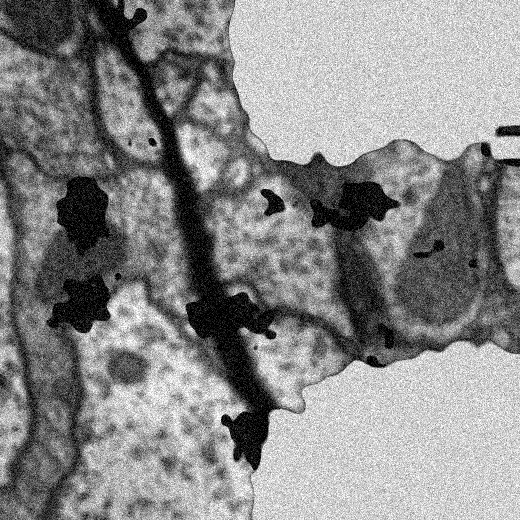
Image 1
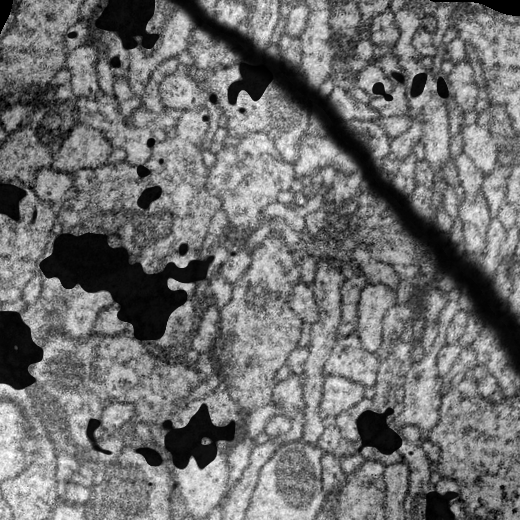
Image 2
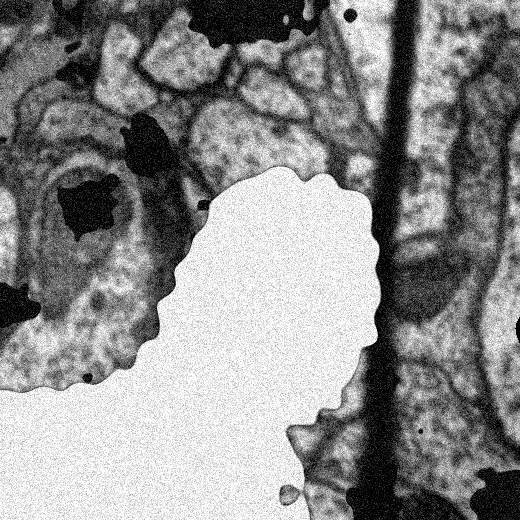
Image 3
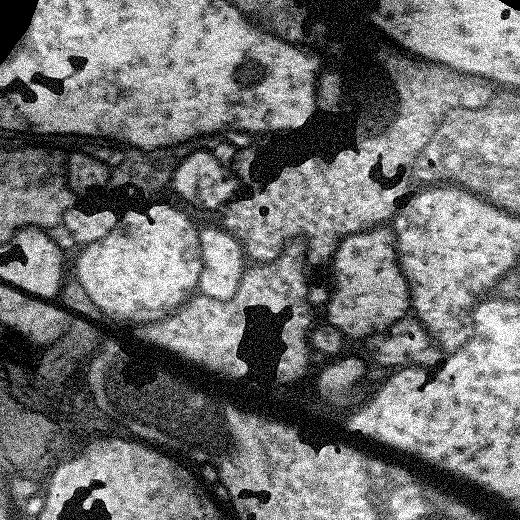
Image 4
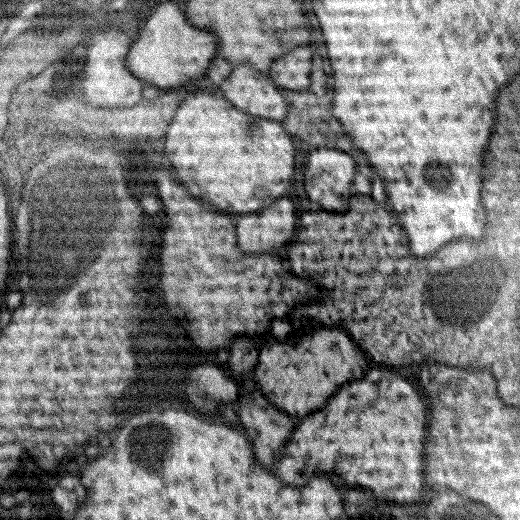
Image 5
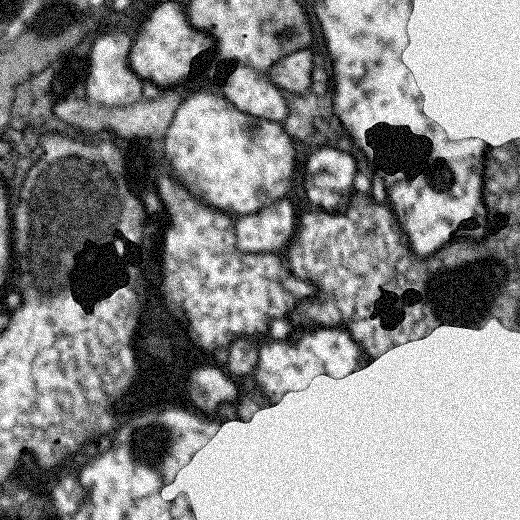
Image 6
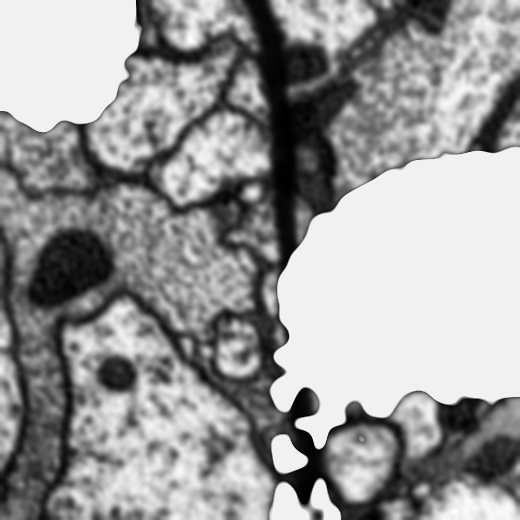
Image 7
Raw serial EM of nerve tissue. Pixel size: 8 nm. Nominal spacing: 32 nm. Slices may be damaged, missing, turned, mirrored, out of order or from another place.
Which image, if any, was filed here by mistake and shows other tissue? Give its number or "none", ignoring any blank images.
2

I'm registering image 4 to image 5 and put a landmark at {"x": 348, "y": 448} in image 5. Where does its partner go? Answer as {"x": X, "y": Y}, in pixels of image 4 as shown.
{"x": 459, "y": 273}

